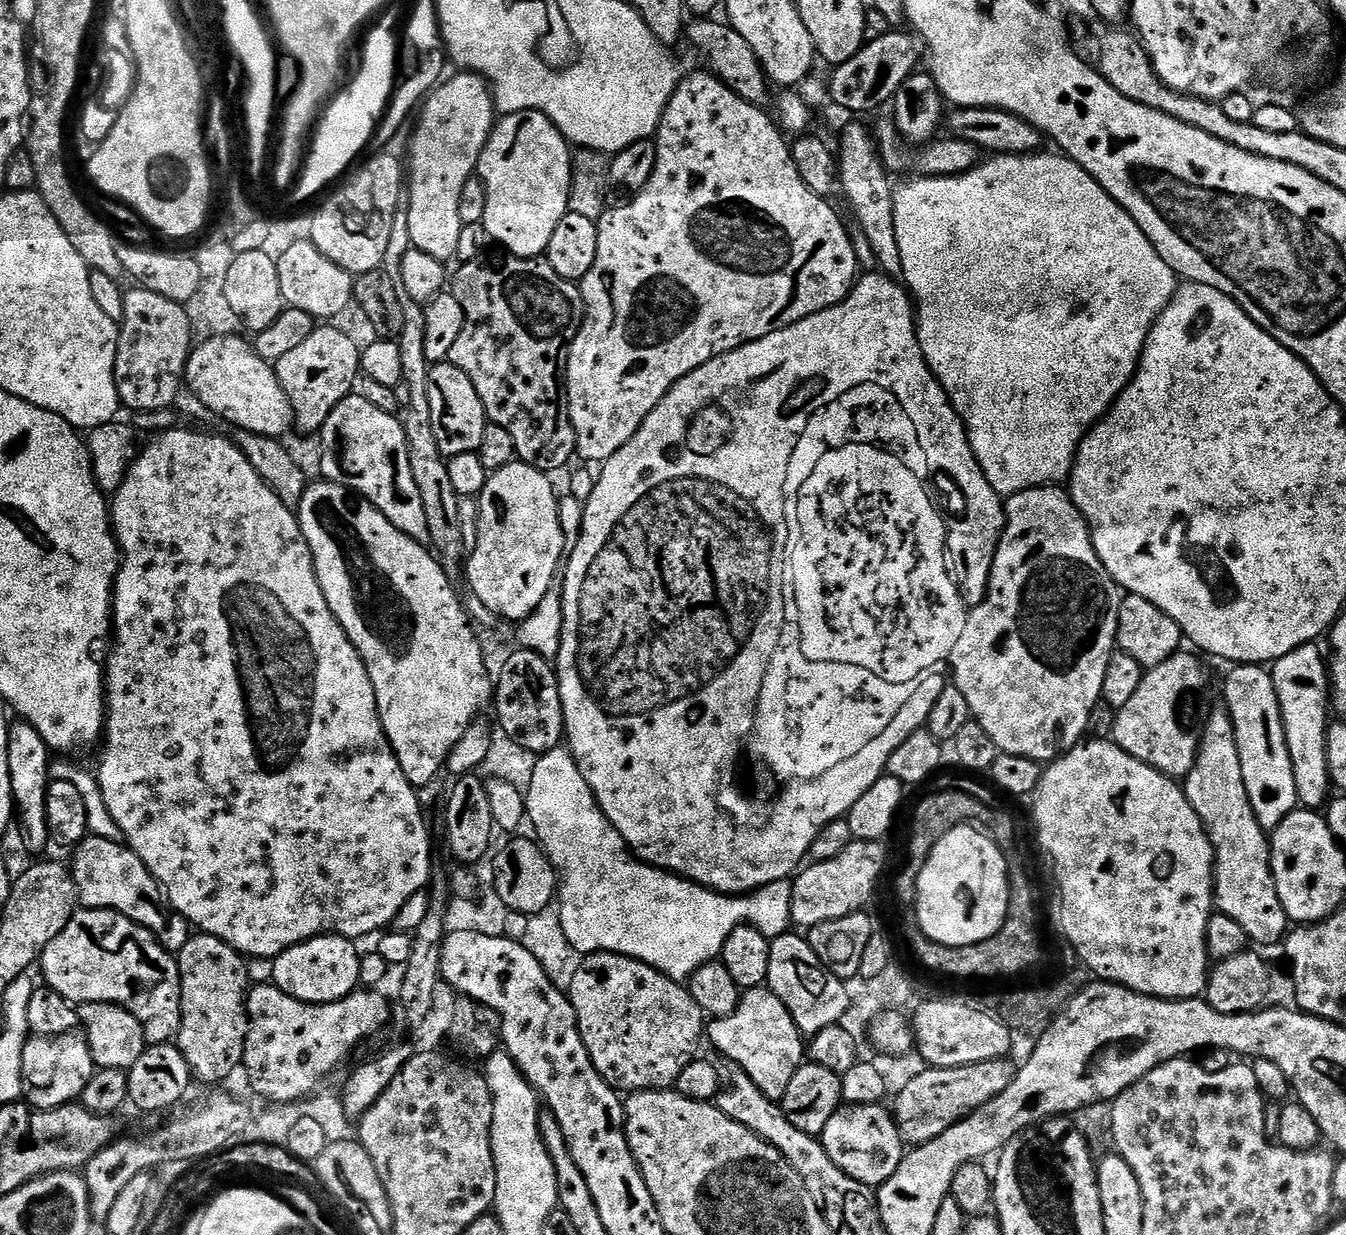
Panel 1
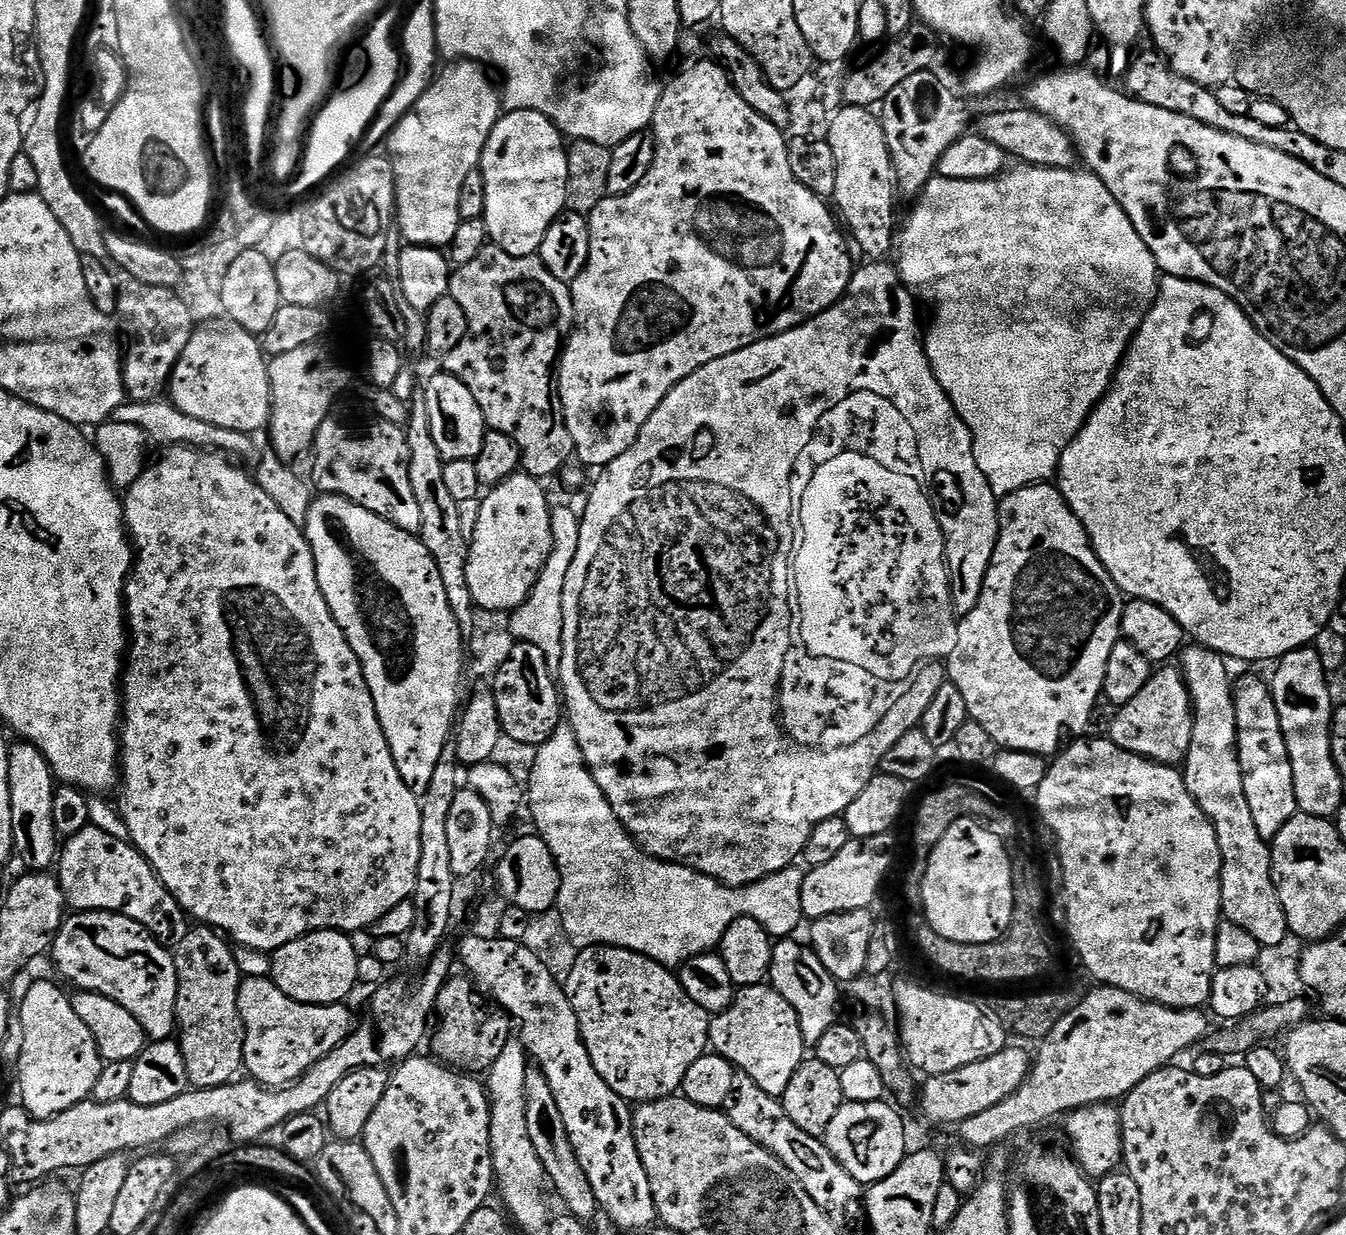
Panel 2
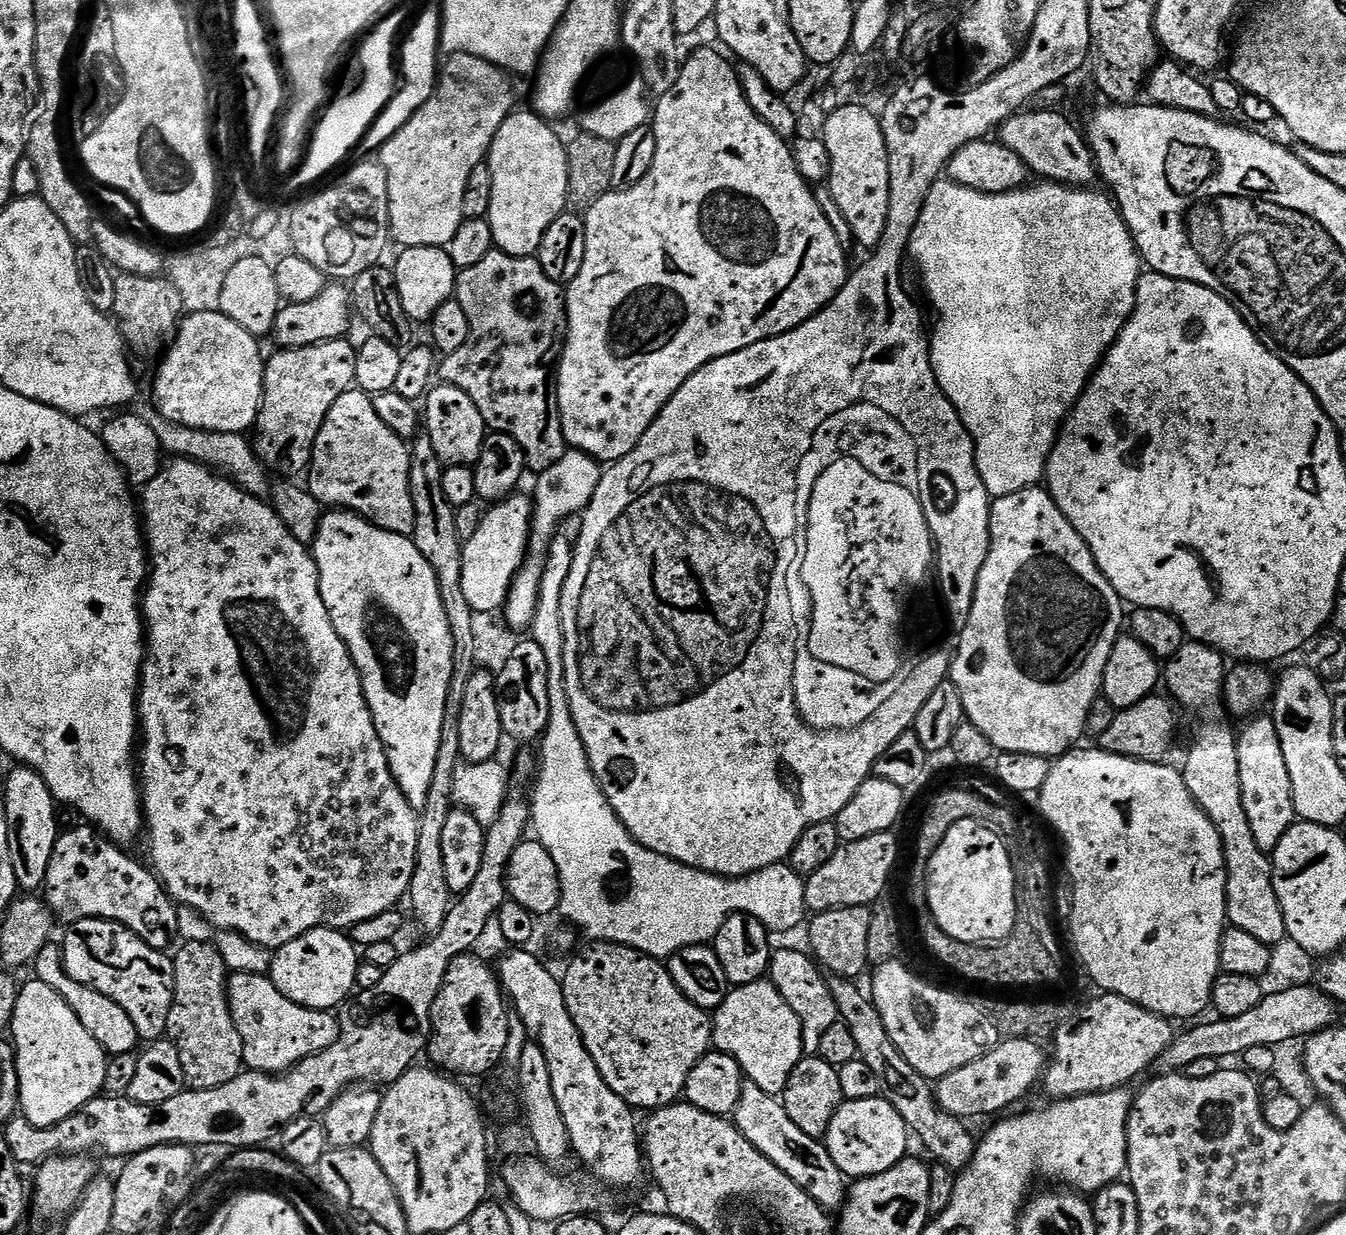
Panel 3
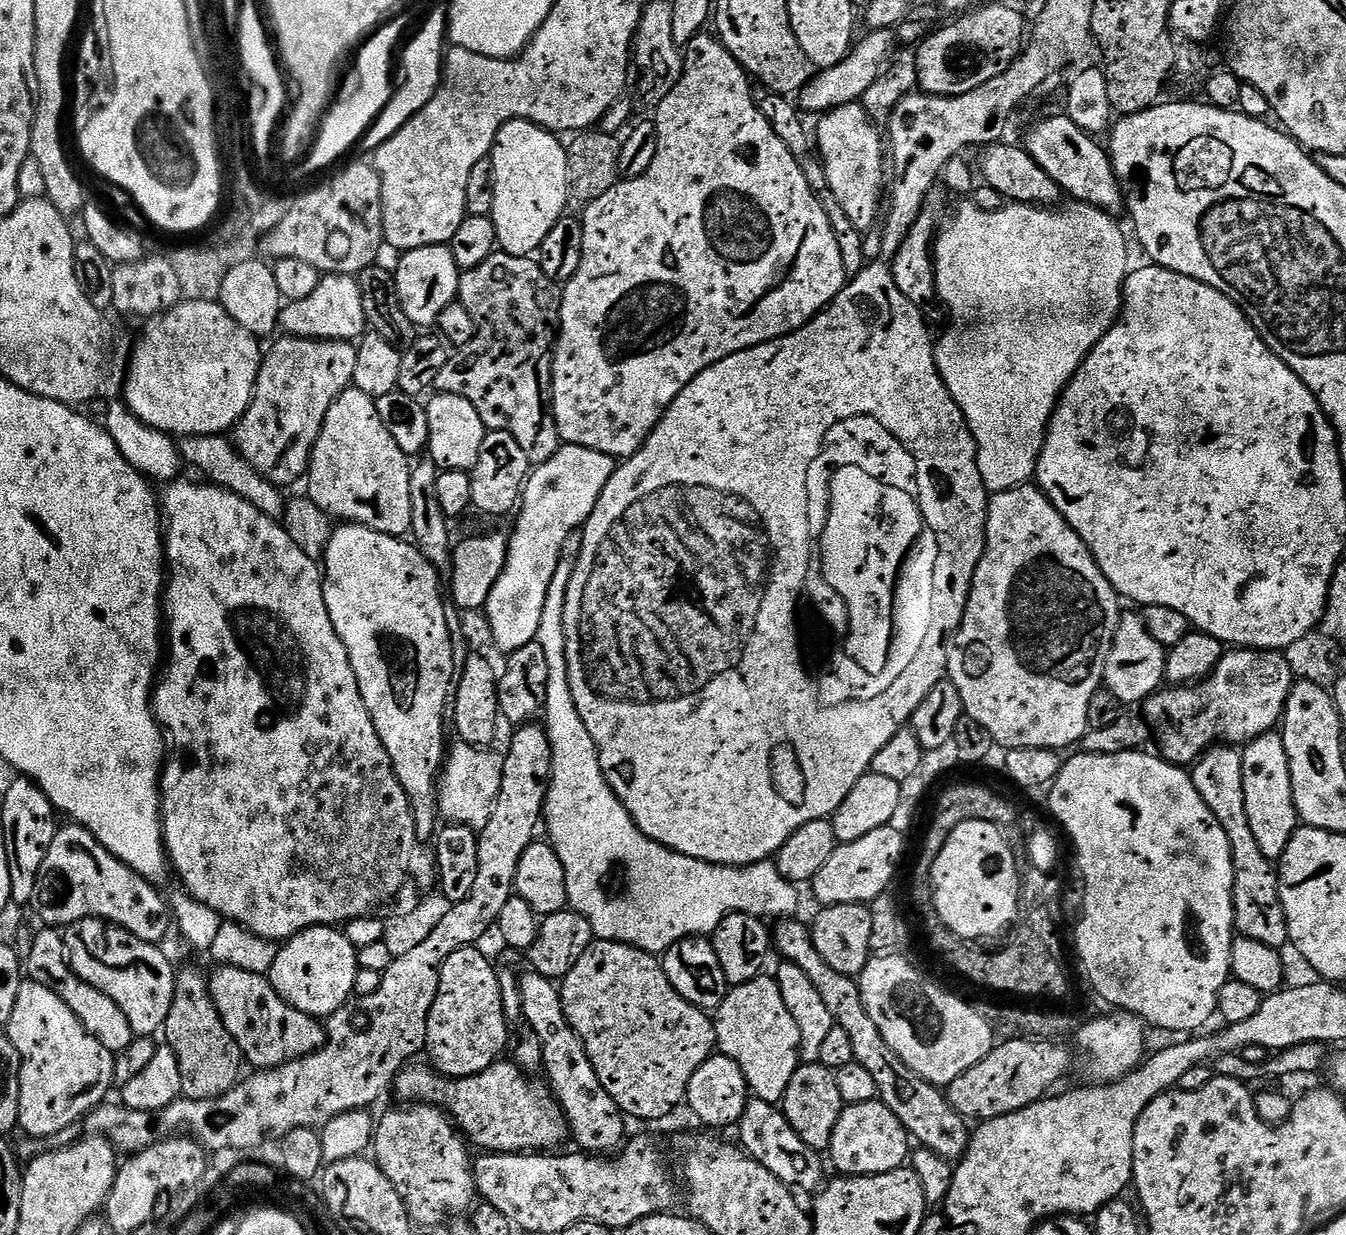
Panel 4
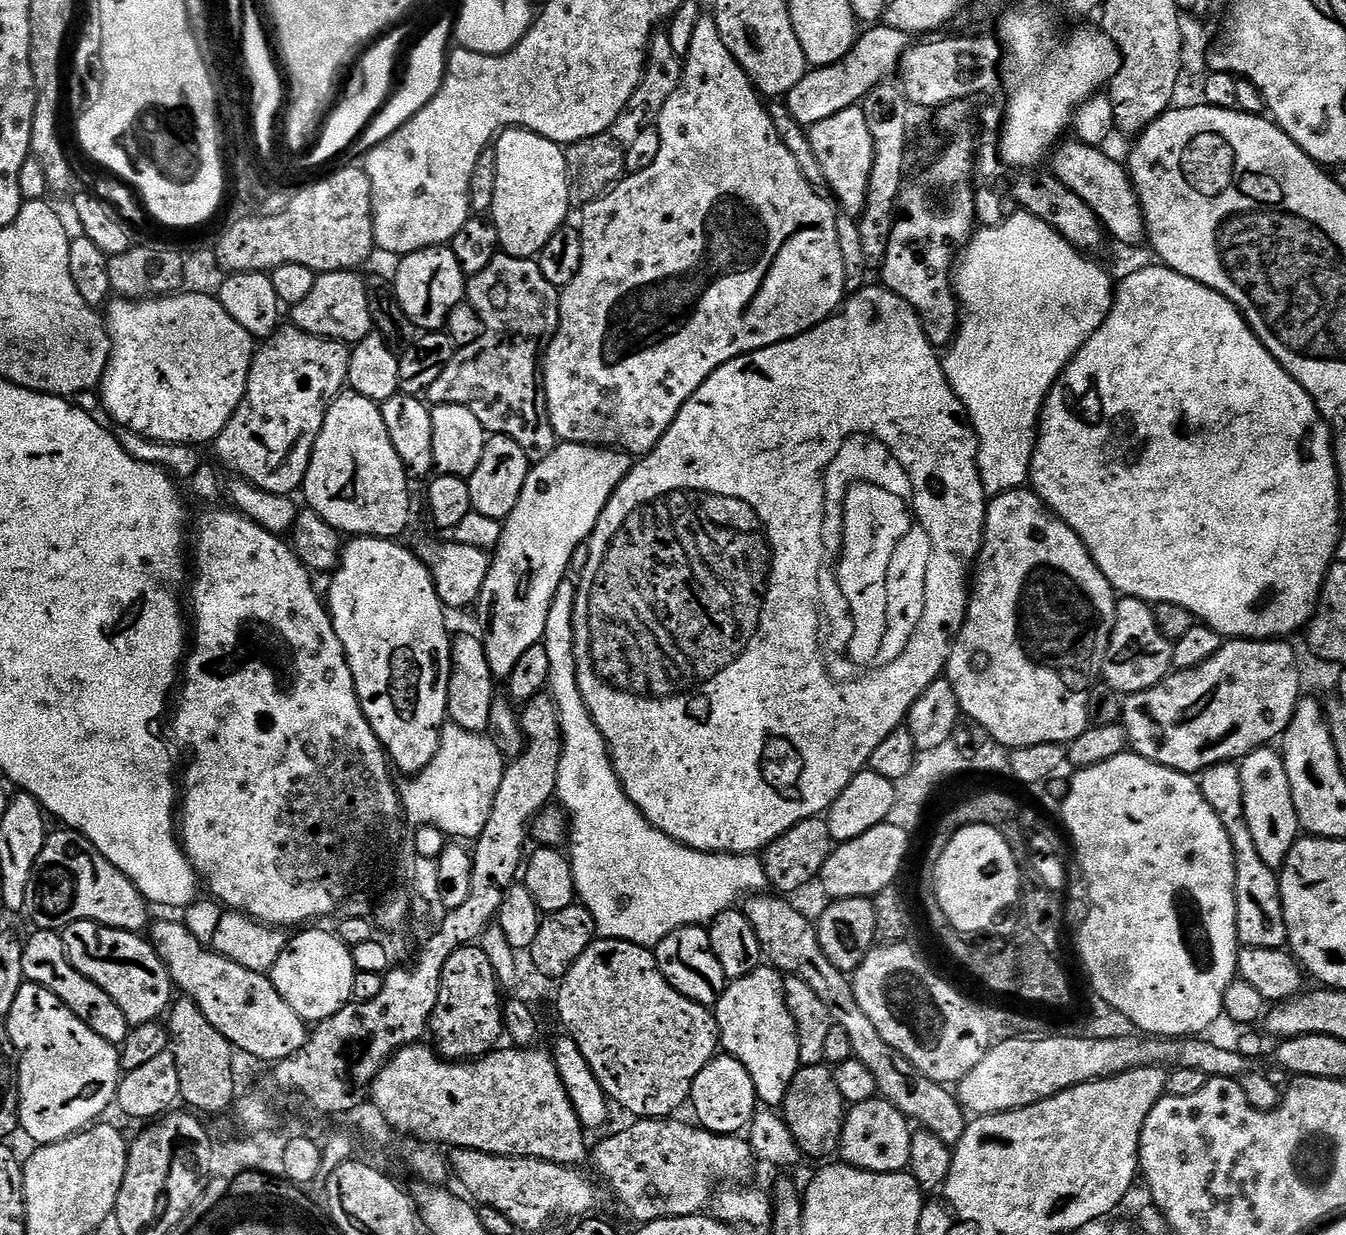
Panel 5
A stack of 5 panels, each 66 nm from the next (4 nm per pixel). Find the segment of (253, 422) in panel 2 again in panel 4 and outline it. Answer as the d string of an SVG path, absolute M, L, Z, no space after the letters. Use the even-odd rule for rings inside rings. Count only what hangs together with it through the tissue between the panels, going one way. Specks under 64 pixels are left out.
M184 300L169 312L151 317L144 337L131 353L122 400L146 426L168 433L173 438L218 436L235 429L244 417L256 389L262 359L261 341L251 336L217 301Z

